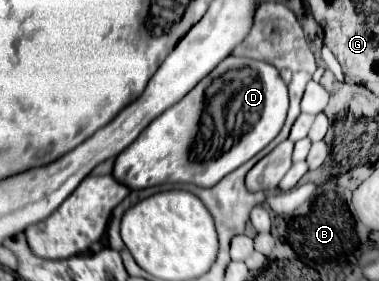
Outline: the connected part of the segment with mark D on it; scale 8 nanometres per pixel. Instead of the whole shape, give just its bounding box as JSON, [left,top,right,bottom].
[113,56,287,190]

